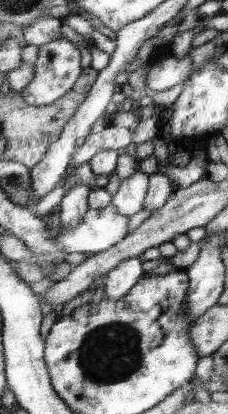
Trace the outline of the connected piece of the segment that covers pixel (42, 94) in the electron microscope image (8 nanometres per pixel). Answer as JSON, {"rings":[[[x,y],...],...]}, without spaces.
{"rings":[[[55,38],[53,41],[45,42],[38,46],[38,57],[35,65],[35,77],[31,83],[20,93],[31,105],[37,107],[51,105],[61,96],[65,96],[78,82],[82,76],[81,56],[83,48],[73,45],[67,38]]]}

